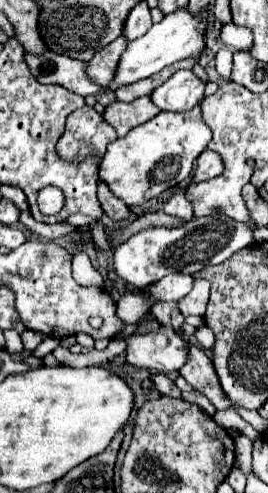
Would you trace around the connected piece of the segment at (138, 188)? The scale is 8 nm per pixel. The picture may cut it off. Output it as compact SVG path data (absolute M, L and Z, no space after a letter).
M193 108L191 112L159 112L149 122L133 128L125 138L109 144L99 164L99 178L105 180L111 192L129 208L141 206L167 188L187 180L197 156L207 150L209 142L211 130L201 120L201 108Z

